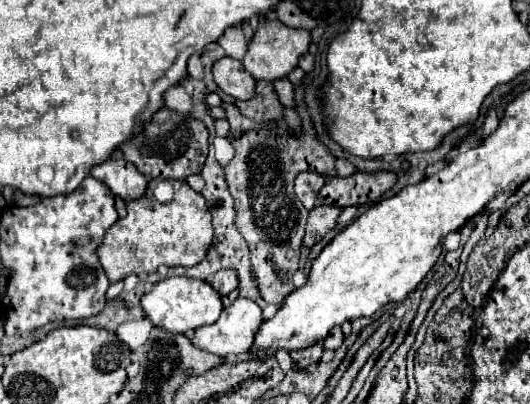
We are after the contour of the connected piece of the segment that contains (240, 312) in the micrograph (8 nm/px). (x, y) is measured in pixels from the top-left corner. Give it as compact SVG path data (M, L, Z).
M236 298L228 308L222 310L220 318L210 324L210 326L202 326L198 330L194 330L194 336L192 336L192 342L206 350L206 352L212 352L212 354L218 354L218 356L226 356L230 352L234 354L244 354L250 346L252 346L252 340L254 340L254 332L258 330L258 324L262 324L262 308L254 302L254 300L246 300L246 298Z

